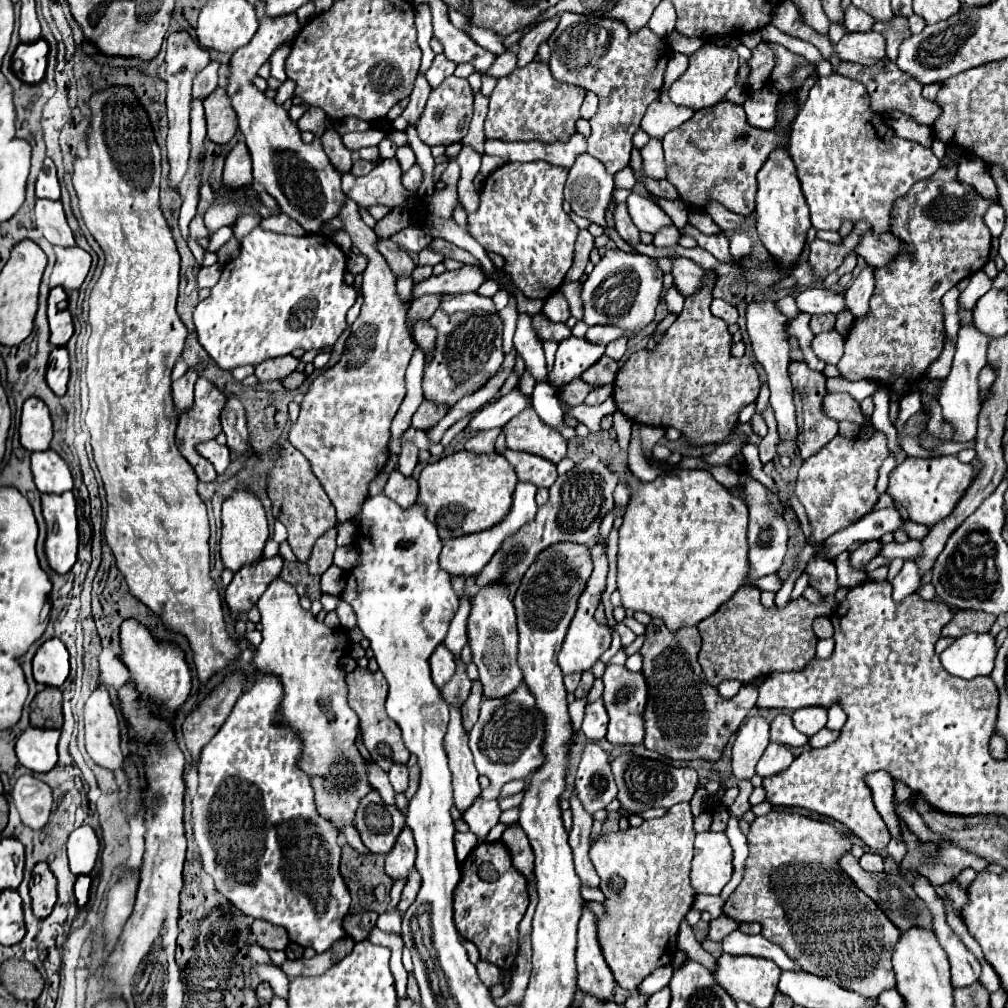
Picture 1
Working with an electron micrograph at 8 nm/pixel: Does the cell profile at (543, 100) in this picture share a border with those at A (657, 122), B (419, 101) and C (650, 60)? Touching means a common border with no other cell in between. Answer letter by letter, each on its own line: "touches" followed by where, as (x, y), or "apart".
A: apart
B: apart
C: touches (563, 81)

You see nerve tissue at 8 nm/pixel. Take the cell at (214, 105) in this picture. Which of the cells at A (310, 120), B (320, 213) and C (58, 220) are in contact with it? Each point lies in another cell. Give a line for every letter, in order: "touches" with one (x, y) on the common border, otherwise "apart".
A: apart
B: touches (232, 107)
C: apart

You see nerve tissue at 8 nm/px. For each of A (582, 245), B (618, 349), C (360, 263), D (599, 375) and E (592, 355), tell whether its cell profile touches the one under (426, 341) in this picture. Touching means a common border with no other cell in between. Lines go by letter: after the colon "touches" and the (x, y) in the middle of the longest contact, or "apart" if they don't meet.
A: apart
B: apart
C: apart
D: apart
E: apart

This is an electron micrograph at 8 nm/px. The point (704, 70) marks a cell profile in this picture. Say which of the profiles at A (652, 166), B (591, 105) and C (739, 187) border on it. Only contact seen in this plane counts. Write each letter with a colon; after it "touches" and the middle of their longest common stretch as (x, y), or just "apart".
A: apart
B: apart
C: touches (708, 106)

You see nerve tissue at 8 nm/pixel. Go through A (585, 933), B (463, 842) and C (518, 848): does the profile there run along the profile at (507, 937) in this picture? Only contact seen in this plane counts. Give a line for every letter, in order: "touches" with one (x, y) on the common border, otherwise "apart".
A: apart
B: touches (470, 852)
C: touches (512, 863)

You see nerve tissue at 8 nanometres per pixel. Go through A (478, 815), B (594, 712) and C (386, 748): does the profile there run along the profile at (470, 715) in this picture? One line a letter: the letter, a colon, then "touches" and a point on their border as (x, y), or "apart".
A: apart
B: apart
C: apart

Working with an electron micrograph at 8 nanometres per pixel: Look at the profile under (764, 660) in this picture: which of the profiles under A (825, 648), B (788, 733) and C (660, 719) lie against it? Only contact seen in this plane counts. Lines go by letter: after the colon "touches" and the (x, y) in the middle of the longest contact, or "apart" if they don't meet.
A: touches (817, 643)
B: apart
C: touches (699, 661)

